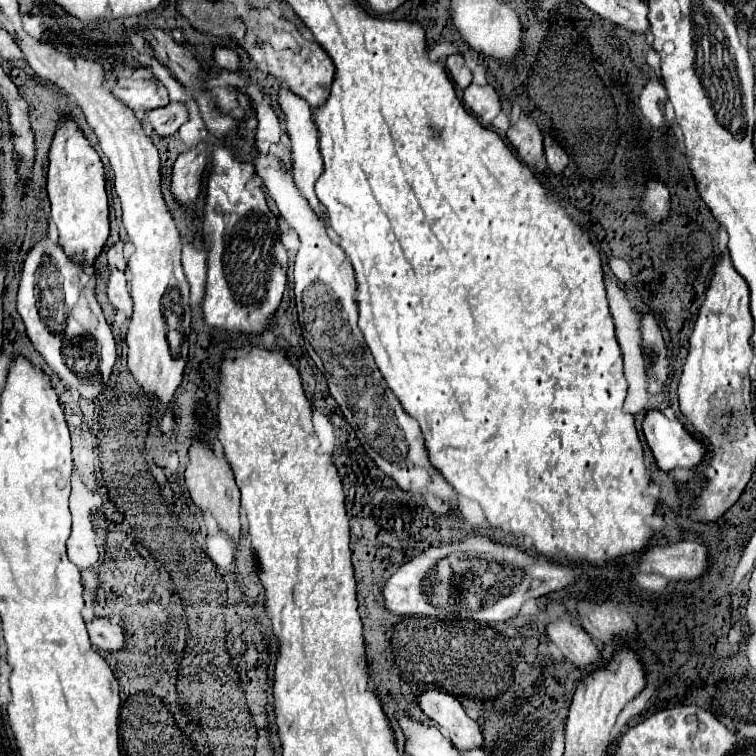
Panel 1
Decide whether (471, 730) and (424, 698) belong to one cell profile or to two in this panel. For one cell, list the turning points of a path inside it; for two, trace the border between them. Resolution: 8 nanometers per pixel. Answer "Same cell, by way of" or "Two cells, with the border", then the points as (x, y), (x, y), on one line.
Same cell, by way of (434, 698)

